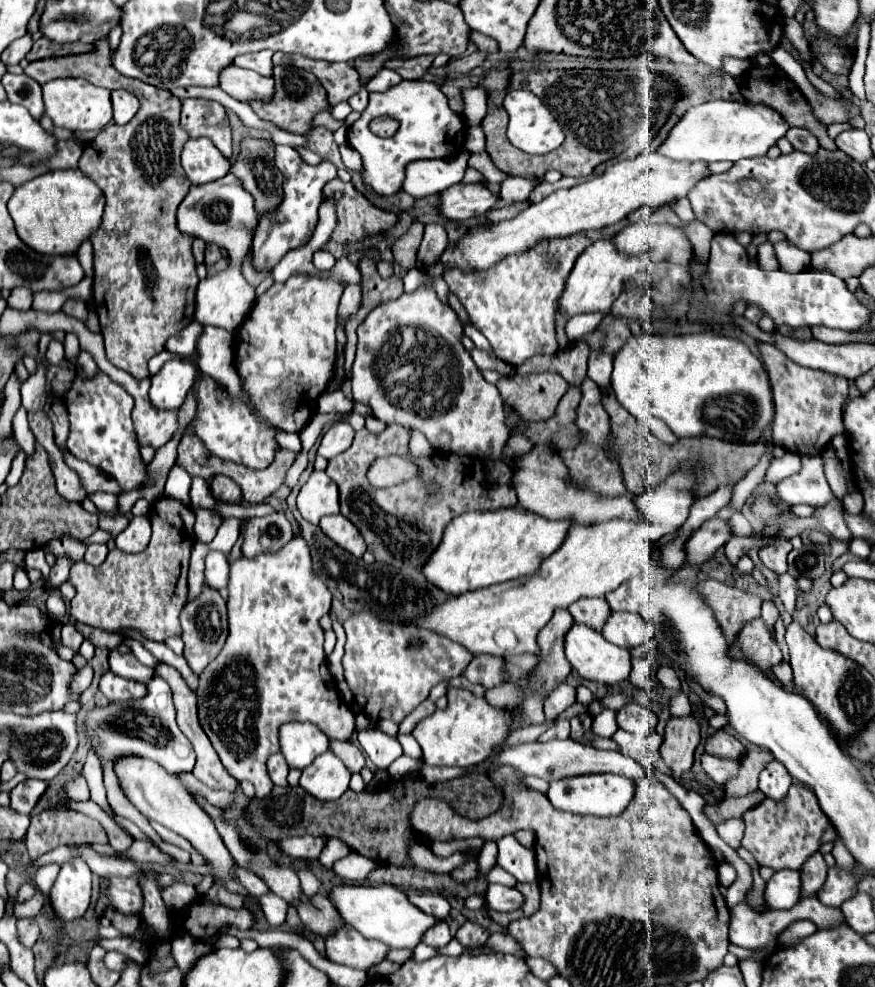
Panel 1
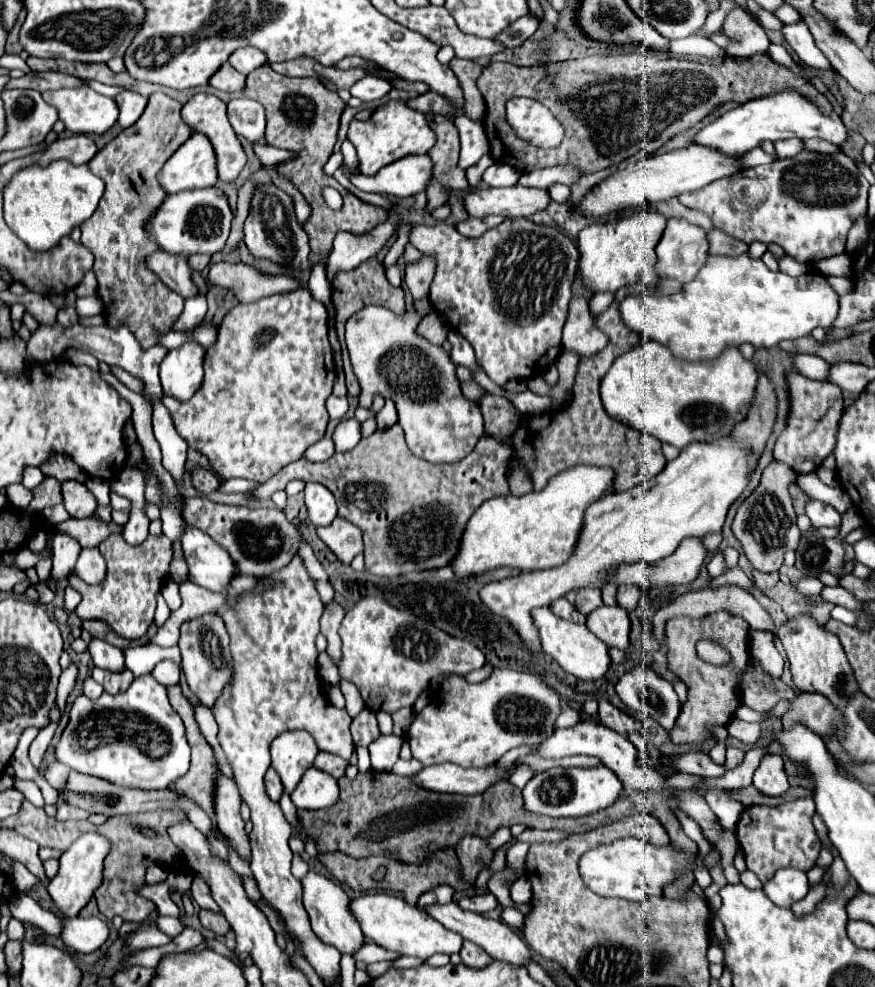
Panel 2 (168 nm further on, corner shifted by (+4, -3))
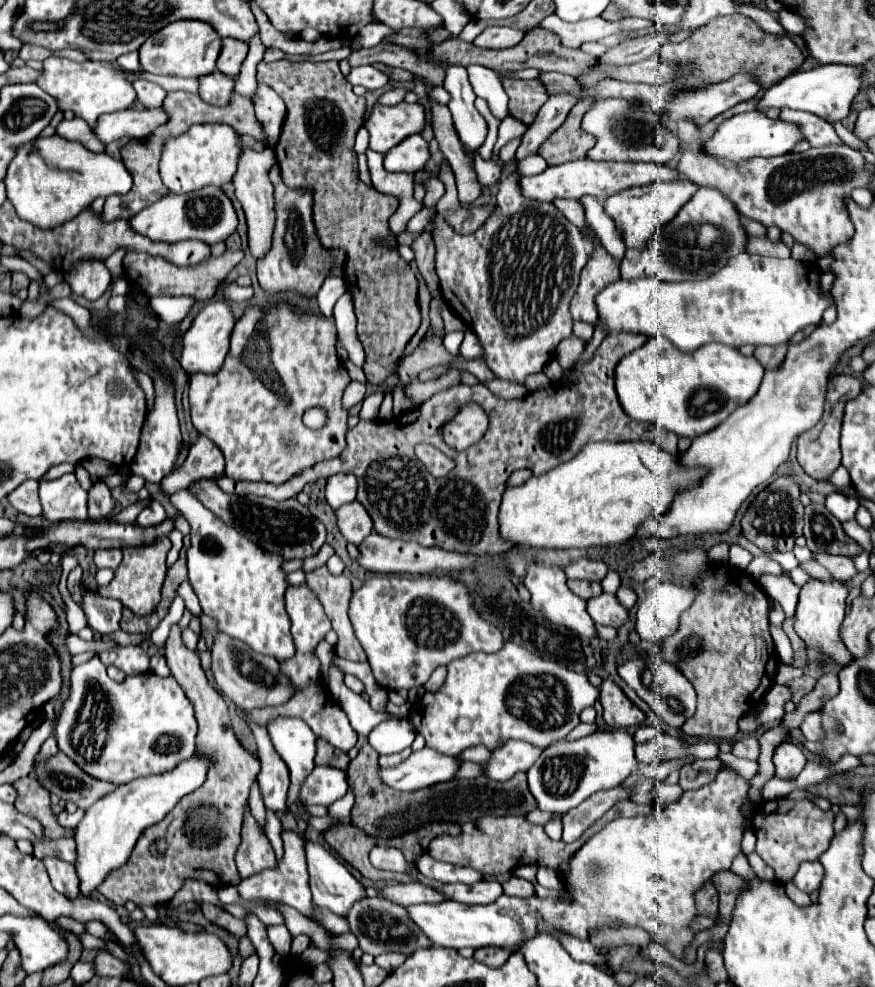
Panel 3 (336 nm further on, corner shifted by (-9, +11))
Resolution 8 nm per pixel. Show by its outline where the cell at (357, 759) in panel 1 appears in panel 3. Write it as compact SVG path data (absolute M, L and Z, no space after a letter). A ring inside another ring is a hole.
M324 739L316 741L316 765L330 765L336 769L346 769L350 763L350 757L340 751L340 749L332 749L332 745L328 745Z

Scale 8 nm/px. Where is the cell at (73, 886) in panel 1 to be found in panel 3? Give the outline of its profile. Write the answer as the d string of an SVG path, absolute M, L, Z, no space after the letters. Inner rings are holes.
M192 757L188 761L182 761L176 769L164 773L164 775L152 775L144 779L134 779L126 785L120 785L120 789L112 791L110 795L96 801L92 807L88 807L84 819L76 827L76 875L80 879L80 891L82 895L90 895L98 889L98 885L112 873L114 869L122 867L140 833L148 827L158 823L186 793L192 793L198 789L208 771L210 761L202 757Z

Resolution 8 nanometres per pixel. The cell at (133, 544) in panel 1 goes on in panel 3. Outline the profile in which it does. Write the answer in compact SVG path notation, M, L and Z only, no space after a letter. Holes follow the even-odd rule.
M152 501L146 509L142 509L136 523L138 525L160 525L160 521L164 521L164 519L166 519L164 507L158 501Z

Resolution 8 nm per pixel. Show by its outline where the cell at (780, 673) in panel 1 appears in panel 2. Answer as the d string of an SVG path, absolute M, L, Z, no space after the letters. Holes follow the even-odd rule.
M801 693L791 703L791 711L783 715L781 723L783 729L791 729L795 723L801 723L821 737L835 737L835 719L839 719L839 711L827 697L817 693Z

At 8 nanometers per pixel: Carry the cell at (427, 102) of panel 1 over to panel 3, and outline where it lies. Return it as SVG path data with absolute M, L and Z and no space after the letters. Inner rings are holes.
M376 103L364 127L370 133L370 149L386 155L408 135L422 133L426 125L426 107L420 103L398 103L386 107Z

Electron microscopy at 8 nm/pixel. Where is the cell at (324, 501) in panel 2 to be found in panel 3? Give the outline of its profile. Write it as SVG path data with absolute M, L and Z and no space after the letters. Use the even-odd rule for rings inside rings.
M336 473L326 481L326 501L332 509L356 499L356 477L352 473Z

